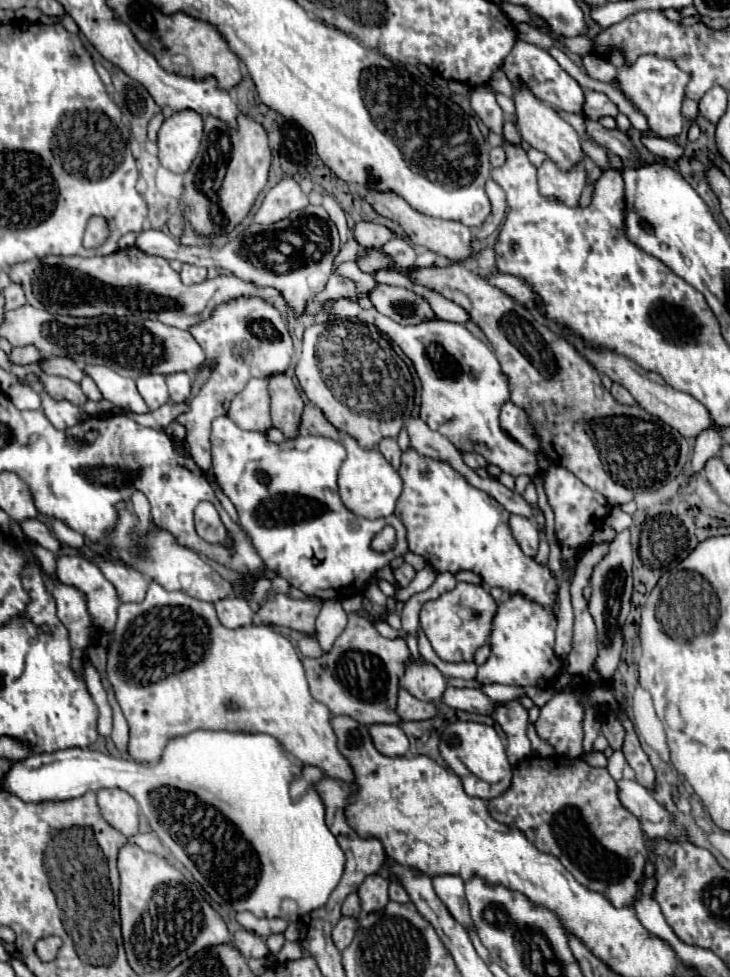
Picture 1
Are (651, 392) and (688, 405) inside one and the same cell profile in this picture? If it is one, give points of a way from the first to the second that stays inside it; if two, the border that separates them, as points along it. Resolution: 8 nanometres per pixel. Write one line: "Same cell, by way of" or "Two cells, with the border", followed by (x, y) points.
Same cell, by way of (669, 401)

